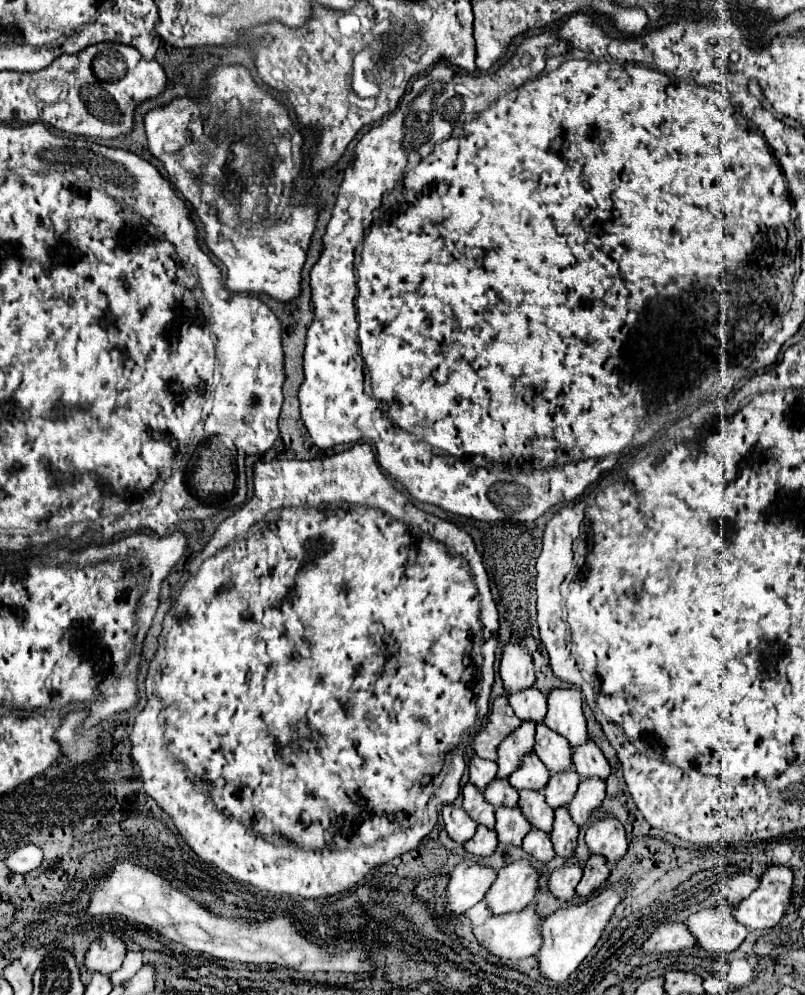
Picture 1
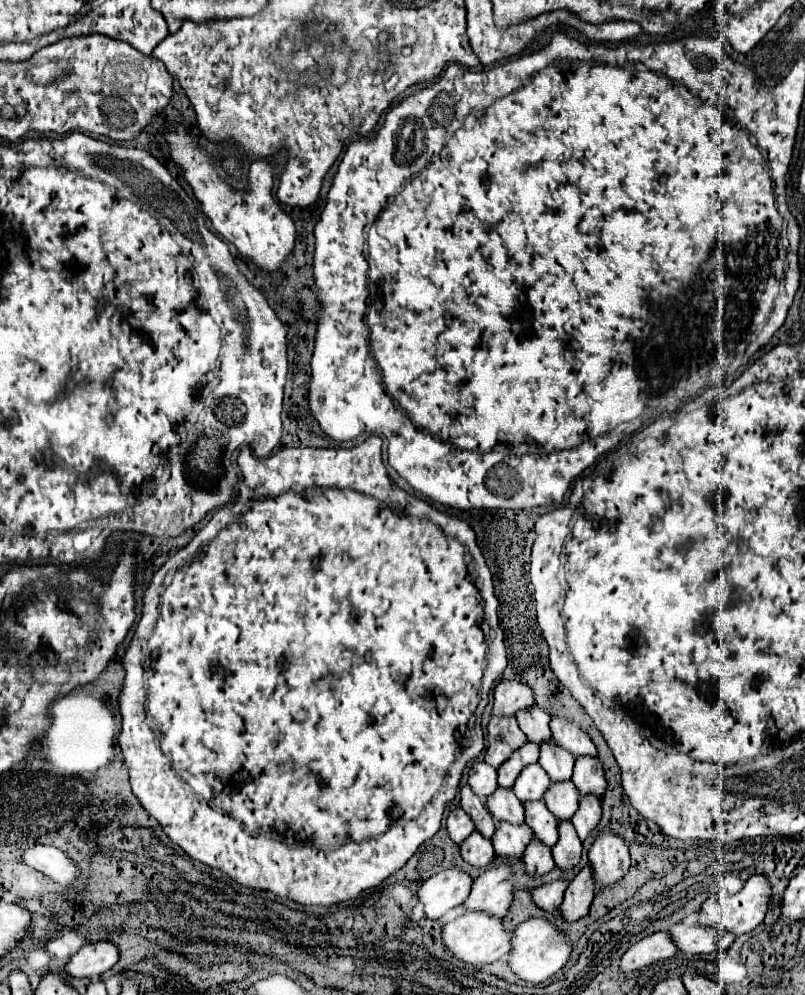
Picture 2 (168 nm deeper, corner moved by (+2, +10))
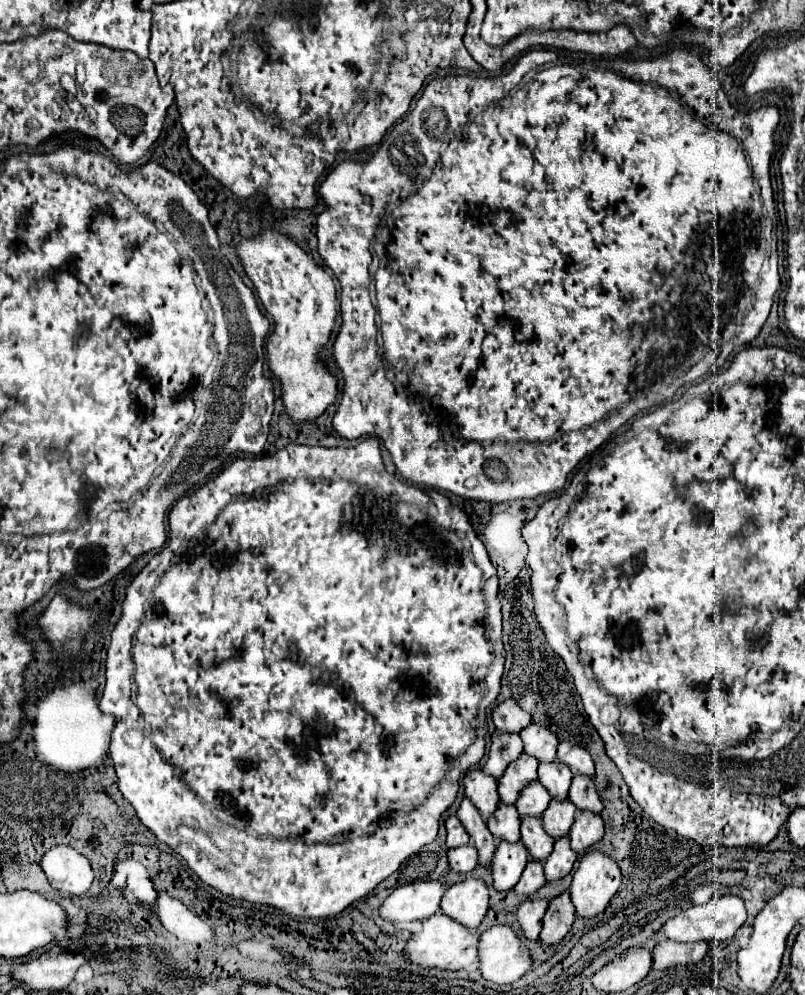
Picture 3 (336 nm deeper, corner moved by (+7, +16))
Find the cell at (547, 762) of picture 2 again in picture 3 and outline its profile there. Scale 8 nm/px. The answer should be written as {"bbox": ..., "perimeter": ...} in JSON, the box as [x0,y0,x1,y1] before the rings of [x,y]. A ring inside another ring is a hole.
{"bbox":[539,760,573,800],"perimeter":[[[559,760],[553,764],[539,764],[539,782],[547,788],[553,800],[567,798],[571,780],[573,780],[573,772]]]}

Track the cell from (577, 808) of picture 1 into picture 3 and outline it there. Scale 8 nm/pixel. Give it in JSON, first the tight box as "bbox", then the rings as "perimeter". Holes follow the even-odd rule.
{"bbox":[569,812,603,854],"perimeter":[[[579,812],[575,818],[575,824],[569,832],[571,848],[579,854],[595,846],[603,838],[603,820],[597,814],[591,812]]]}

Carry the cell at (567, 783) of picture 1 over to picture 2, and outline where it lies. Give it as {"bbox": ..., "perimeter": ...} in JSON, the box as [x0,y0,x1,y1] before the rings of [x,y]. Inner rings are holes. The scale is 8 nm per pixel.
{"bbox":[544,780,580,820],"perimeter":[[[570,780],[552,784],[544,794],[544,802],[548,810],[558,820],[570,820],[572,814],[578,810],[578,800],[580,800],[580,794],[578,790],[574,790],[574,782]]]}

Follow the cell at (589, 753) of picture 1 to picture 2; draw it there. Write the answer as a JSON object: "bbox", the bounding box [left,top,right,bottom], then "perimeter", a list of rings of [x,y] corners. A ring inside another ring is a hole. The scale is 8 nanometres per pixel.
{"bbox":[572,758,606,796],"perimeter":[[[576,758],[572,780],[578,786],[580,794],[602,796],[606,790],[604,768],[602,762],[598,762],[598,758]]]}

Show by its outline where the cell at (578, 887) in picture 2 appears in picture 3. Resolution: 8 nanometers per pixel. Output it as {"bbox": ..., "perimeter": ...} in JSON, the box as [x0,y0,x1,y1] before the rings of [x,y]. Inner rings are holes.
{"bbox":[539,892,575,946],"perimeter":[[[563,892],[561,896],[557,896],[549,902],[549,908],[543,918],[543,930],[539,934],[539,940],[545,946],[559,944],[567,936],[567,932],[571,930],[573,922],[575,922],[575,908],[571,904],[569,892]]]}

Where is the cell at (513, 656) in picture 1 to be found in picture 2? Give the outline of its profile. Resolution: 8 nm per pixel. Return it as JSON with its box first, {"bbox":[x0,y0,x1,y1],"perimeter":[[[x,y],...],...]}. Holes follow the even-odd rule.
{"bbox":[494,680,534,716],"perimeter":[[[500,680],[494,688],[494,708],[496,716],[514,716],[518,710],[534,704],[532,688],[522,680]]]}

